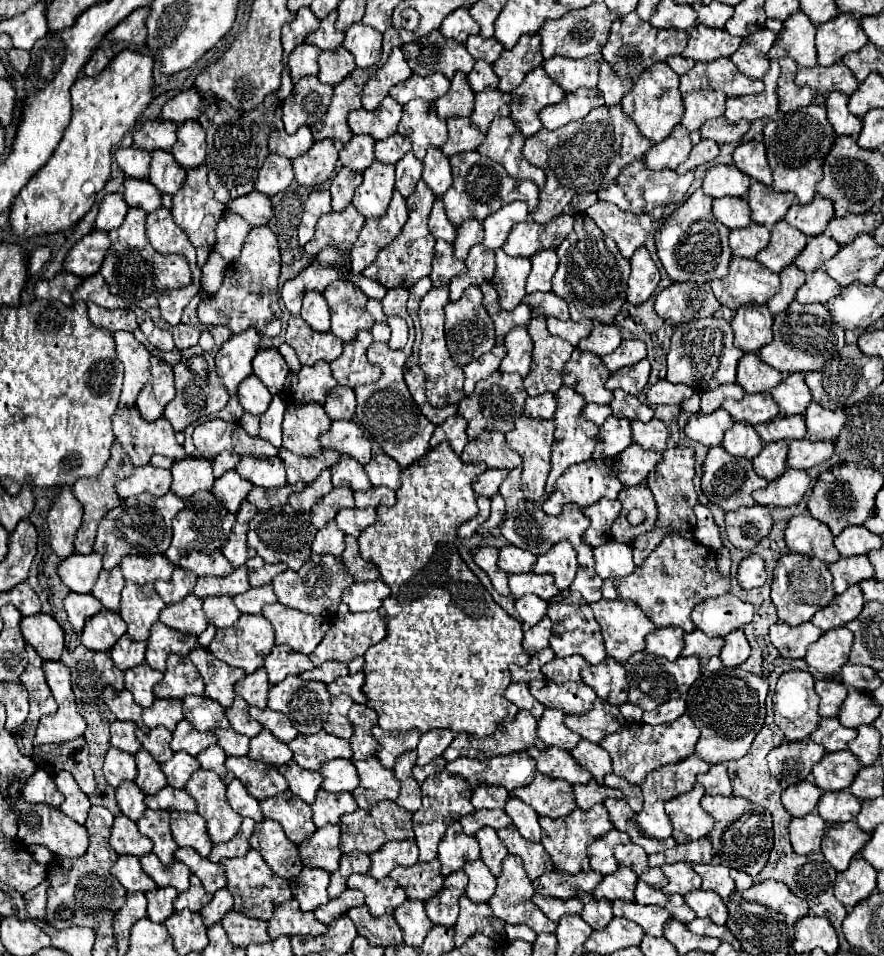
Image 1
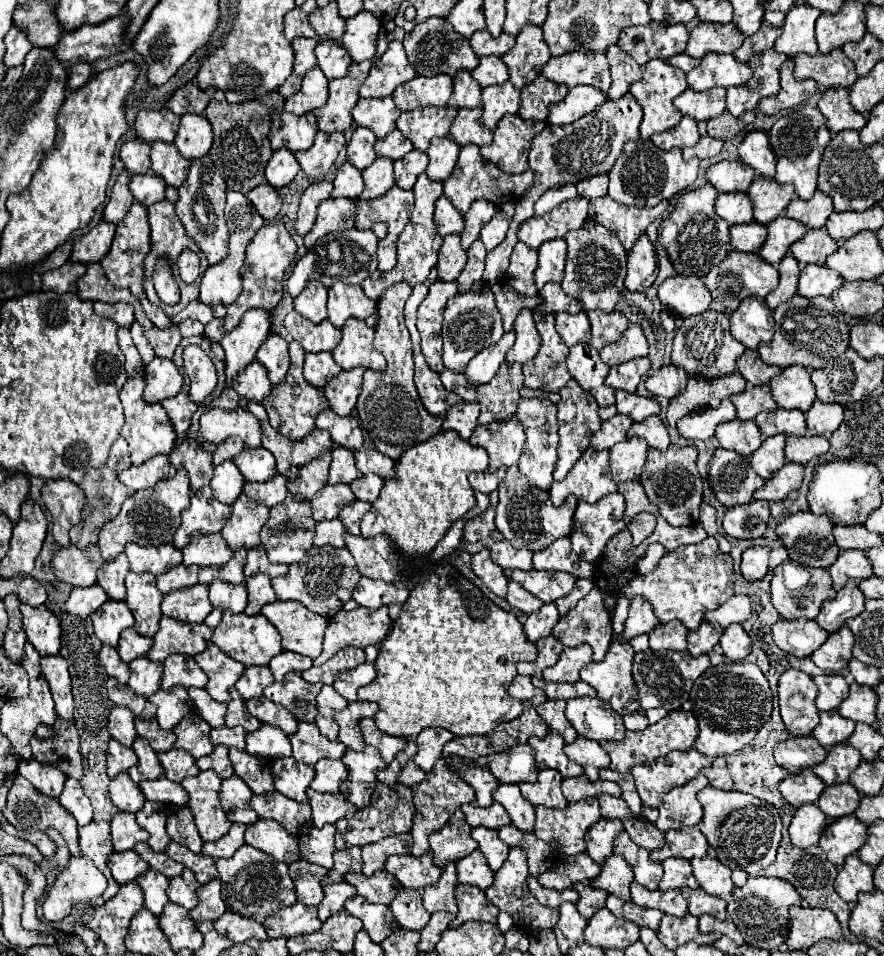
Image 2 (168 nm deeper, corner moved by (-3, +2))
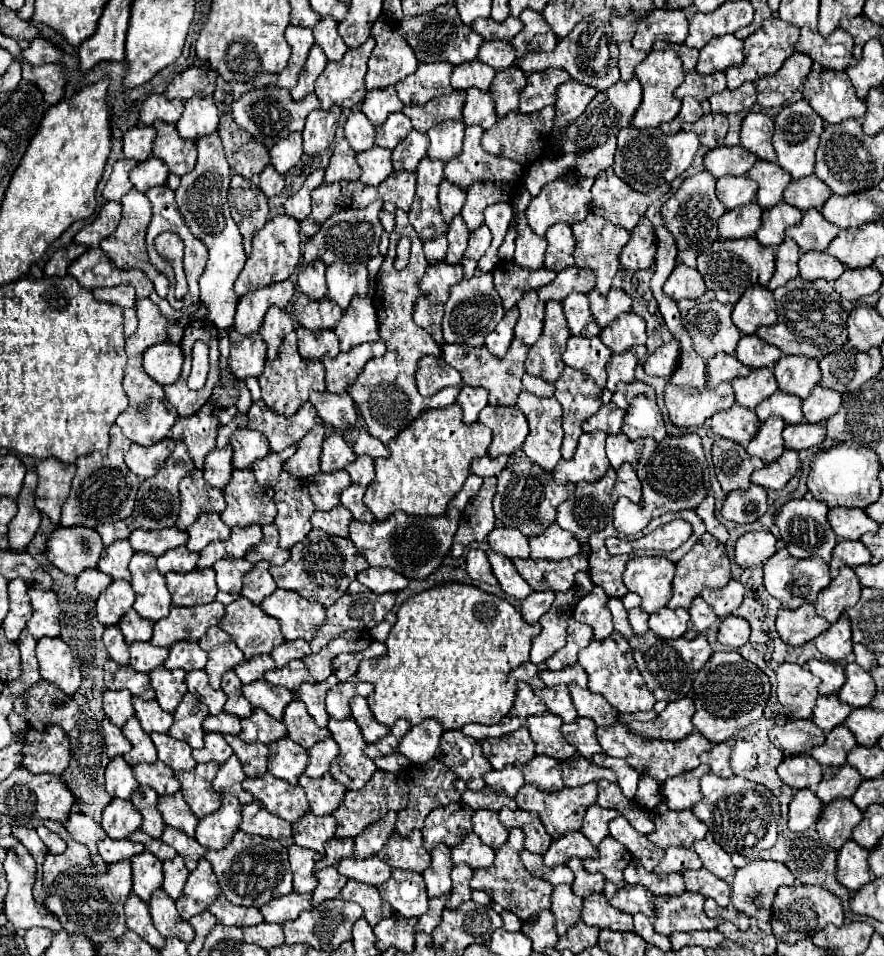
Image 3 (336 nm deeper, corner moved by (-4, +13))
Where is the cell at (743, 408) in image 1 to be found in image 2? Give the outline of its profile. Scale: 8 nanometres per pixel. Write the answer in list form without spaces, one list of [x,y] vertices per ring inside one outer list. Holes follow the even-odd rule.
[[[769,385],[747,387],[743,393],[731,397],[739,419],[755,419],[763,411],[775,411],[777,403],[773,401]]]

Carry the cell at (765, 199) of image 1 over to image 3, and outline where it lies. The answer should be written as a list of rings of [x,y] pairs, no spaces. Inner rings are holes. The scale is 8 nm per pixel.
[[[758,160],[752,166],[752,170],[748,172],[748,176],[752,180],[756,180],[760,186],[758,194],[756,194],[756,202],[762,210],[776,206],[782,200],[782,192],[786,190],[786,186],[792,180],[790,174],[786,174],[786,170],[782,170],[774,162],[766,162],[766,160]]]

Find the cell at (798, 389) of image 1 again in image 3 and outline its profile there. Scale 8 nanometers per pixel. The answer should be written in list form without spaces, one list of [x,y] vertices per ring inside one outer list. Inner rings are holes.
[[[782,356],[774,366],[774,376],[782,392],[806,398],[820,382],[818,362],[806,356]]]

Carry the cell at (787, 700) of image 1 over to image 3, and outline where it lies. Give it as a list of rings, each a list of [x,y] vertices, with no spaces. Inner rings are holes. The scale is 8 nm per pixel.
[[[780,664],[776,670],[776,694],[790,720],[812,718],[818,698],[818,678],[798,664]]]

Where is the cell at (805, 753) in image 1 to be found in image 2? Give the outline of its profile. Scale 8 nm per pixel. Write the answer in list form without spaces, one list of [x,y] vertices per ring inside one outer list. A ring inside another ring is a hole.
[[[813,735],[809,737],[791,737],[781,741],[775,747],[775,761],[789,773],[801,773],[823,763],[827,757],[827,749],[821,747]]]

